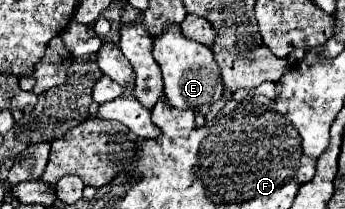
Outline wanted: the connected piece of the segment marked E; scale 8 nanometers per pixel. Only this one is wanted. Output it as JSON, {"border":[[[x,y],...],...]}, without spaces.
{"border":[[[167,25],[163,33],[153,39],[153,57],[163,71],[163,83],[165,83],[163,93],[169,105],[177,109],[191,109],[199,115],[207,115],[211,107],[221,99],[223,81],[211,49],[197,41],[185,39],[181,35],[179,25]]]}

